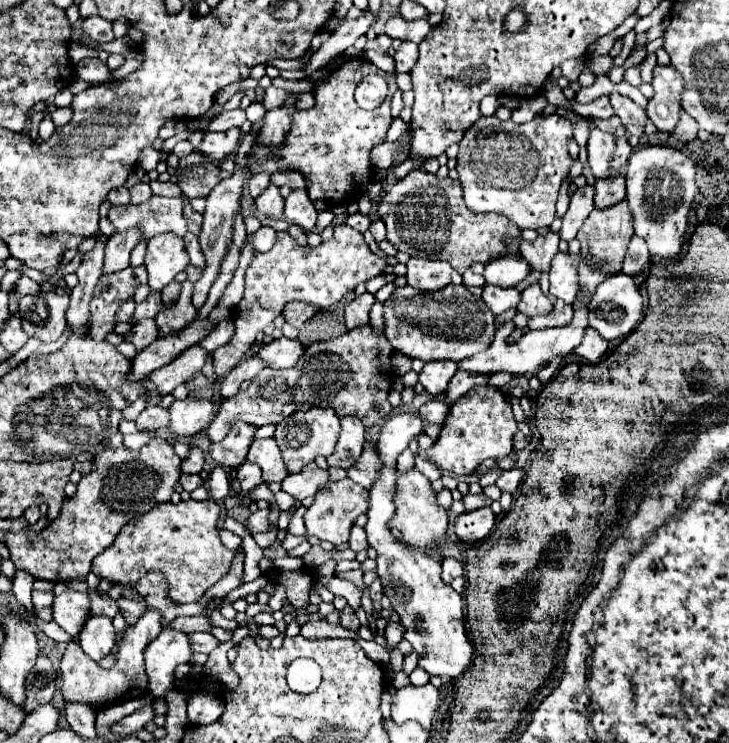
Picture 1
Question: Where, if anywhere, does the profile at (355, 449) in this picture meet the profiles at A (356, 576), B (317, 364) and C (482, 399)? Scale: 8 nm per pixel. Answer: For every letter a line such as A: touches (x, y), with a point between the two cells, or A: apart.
A: apart
B: touches (357, 417)
C: apart

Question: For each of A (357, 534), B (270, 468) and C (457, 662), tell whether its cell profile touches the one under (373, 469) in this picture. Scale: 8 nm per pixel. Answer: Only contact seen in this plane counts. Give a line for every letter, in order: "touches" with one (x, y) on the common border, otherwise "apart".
A: apart
B: apart
C: touches (381, 470)

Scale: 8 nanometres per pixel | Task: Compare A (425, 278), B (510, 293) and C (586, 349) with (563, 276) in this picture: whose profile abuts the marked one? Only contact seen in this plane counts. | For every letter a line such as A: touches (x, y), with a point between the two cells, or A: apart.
A: apart
B: apart
C: apart

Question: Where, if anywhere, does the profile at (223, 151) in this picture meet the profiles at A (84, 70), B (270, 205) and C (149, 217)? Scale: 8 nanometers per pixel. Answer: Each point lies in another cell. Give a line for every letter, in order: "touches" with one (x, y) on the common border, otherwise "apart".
A: apart
B: apart
C: apart

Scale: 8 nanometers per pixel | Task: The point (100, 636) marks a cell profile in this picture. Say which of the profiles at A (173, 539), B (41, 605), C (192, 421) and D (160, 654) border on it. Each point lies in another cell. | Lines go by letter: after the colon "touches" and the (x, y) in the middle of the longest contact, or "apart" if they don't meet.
A: apart
B: apart
C: apart
D: apart

